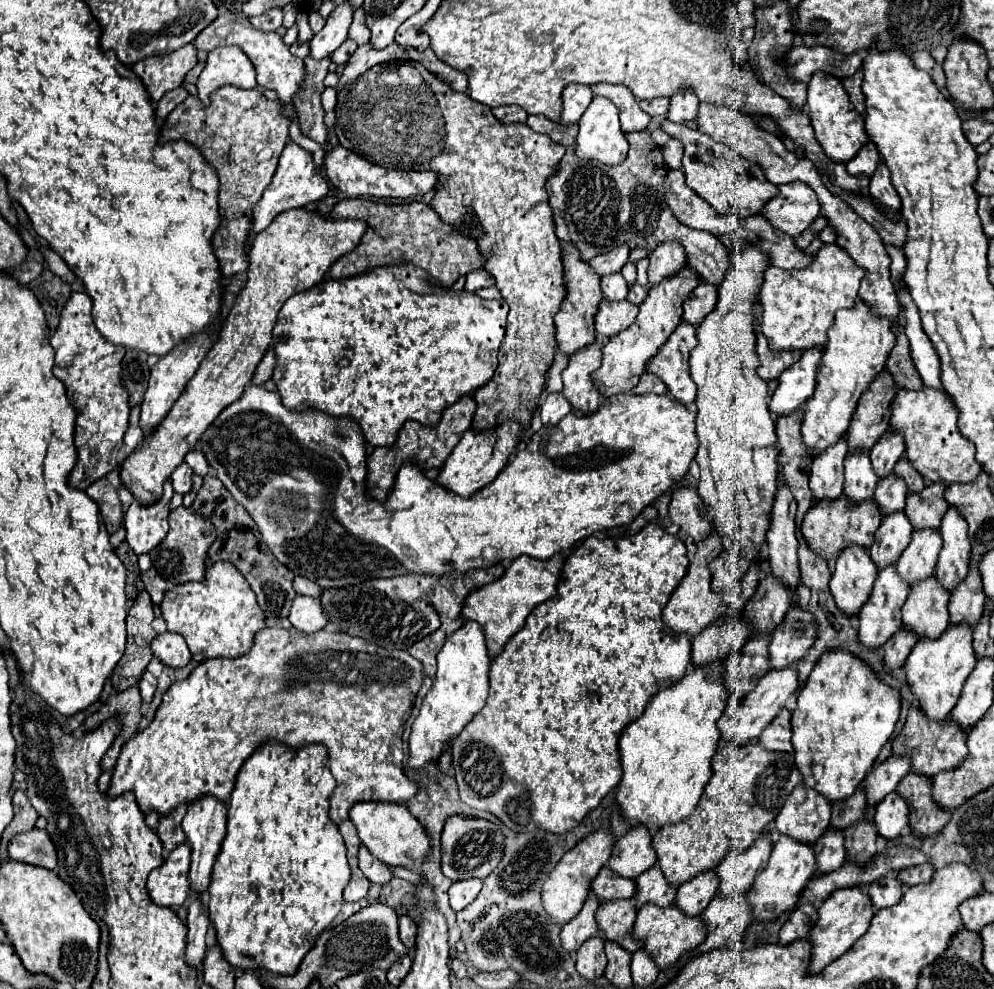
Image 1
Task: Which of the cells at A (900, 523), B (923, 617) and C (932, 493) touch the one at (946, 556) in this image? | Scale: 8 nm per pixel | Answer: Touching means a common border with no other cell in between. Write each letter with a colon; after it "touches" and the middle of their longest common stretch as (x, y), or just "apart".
A: apart
B: touches (941, 583)
C: touches (943, 516)

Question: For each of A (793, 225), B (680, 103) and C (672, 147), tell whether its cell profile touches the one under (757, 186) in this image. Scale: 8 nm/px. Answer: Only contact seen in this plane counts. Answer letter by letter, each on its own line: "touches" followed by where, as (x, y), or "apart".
A: touches (769, 200)
B: touches (673, 121)
C: touches (682, 147)

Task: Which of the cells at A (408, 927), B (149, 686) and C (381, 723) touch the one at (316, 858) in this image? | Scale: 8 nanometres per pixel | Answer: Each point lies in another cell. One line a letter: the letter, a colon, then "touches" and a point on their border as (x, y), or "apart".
A: apart
B: apart
C: touches (289, 746)

